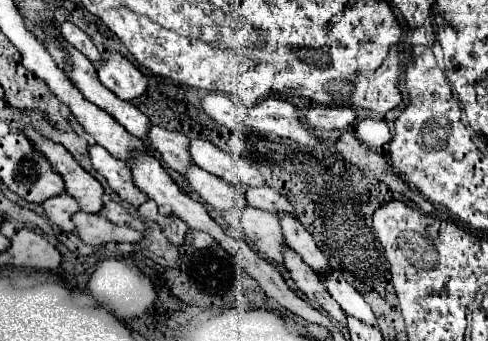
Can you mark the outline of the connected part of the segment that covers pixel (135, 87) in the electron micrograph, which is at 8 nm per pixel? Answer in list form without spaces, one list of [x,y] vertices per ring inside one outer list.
[[[109,50],[109,58],[97,74],[101,84],[123,100],[133,100],[147,90],[147,76],[143,76],[127,58],[113,50]]]

